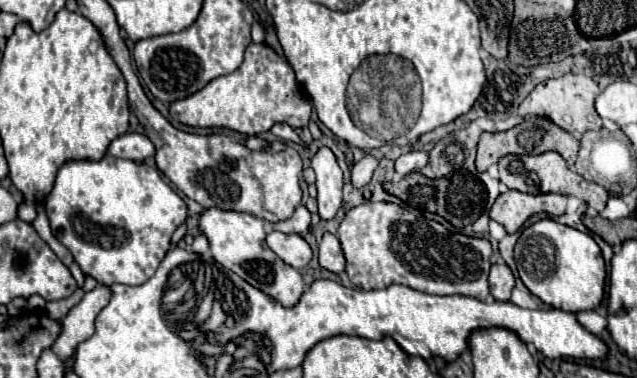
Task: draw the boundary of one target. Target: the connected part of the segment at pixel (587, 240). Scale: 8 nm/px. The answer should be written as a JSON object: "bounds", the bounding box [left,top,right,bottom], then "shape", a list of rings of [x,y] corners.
{"bounds":[515,219,607,313],"shape":[[[541,219],[523,229],[515,245],[515,263],[525,287],[549,307],[569,313],[593,311],[605,297],[607,269],[599,245],[591,235],[553,219]]]}

